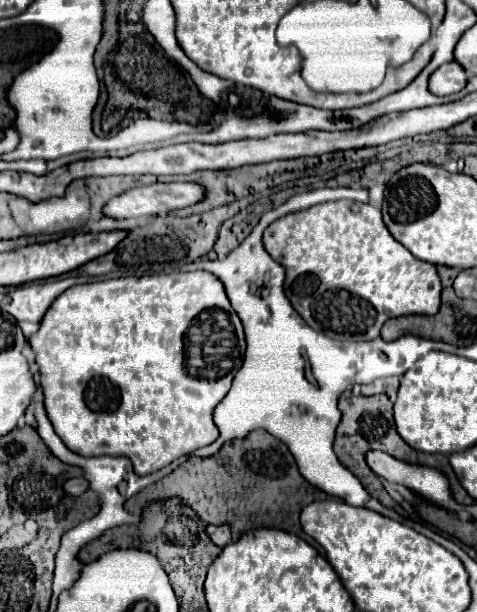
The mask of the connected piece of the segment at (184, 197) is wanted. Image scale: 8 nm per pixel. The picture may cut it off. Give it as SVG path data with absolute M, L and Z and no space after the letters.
M154 183L136 187L112 197L104 205L104 215L112 219L136 219L188 207L200 201L200 185L192 183Z

